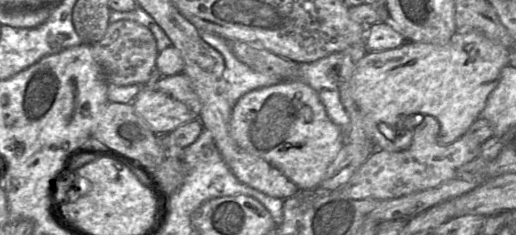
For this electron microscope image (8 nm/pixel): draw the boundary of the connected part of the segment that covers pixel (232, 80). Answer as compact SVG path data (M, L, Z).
M200 32L200 37L208 45L221 53L224 58L227 97L232 108L244 94L255 89L286 81L266 76L250 69L235 57L226 39L207 32Z

